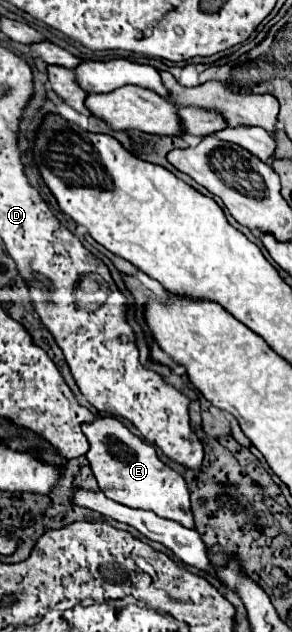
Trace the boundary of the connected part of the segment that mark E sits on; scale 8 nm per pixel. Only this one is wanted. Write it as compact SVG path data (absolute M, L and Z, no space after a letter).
M97 417L93 423L83 425L83 433L91 445L87 461L99 483L99 489L113 501L145 511L153 511L157 517L177 521L189 529L195 529L189 491L185 479L167 467L155 453L155 447L133 435L115 417Z

